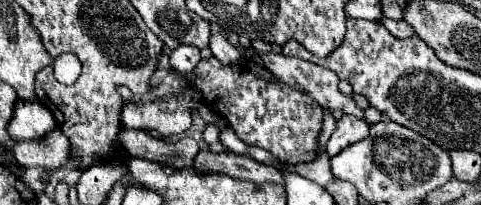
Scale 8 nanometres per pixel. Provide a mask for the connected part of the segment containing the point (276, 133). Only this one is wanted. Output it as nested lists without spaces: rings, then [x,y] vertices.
[[[215,58],[201,60],[197,72],[183,76],[203,92],[205,100],[219,112],[219,116],[225,116],[241,142],[263,148],[285,164],[303,164],[319,156],[317,132],[321,130],[323,114],[321,106],[309,94],[289,88],[283,82],[267,84],[247,68],[239,74],[239,66],[223,66]]]

